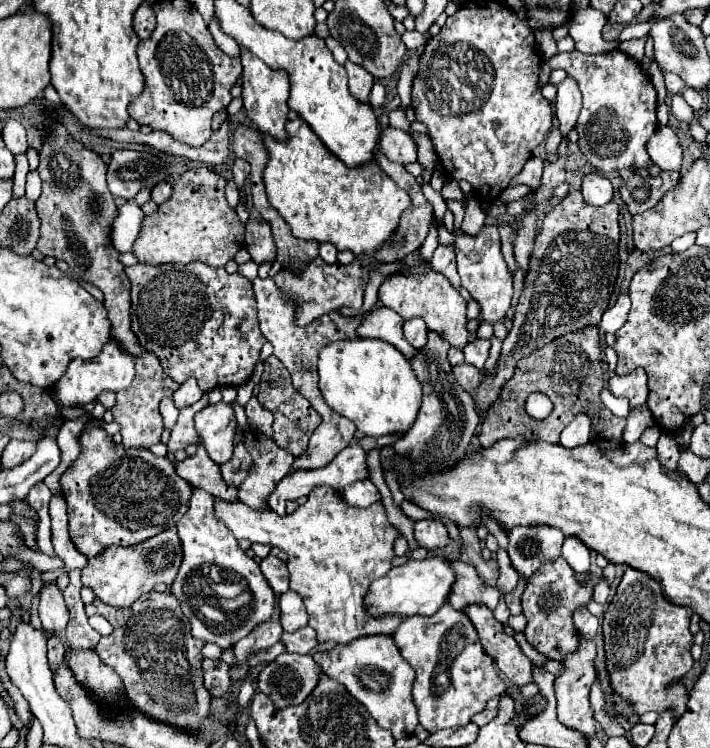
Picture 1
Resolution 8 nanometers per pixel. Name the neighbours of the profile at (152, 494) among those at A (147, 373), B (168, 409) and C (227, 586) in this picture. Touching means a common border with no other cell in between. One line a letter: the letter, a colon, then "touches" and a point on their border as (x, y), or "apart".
A: touches (134, 447)
B: apart
C: touches (187, 509)

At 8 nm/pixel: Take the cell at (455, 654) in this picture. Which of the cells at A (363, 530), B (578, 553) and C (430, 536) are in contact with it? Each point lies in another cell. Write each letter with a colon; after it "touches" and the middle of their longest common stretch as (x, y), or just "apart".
A: touches (396, 626)
B: apart
C: apart

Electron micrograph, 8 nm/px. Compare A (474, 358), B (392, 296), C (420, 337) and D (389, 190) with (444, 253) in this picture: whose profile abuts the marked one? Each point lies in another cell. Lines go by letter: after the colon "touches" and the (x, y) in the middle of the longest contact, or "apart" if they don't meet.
A: apart
B: touches (445, 279)
C: apart
D: apart

